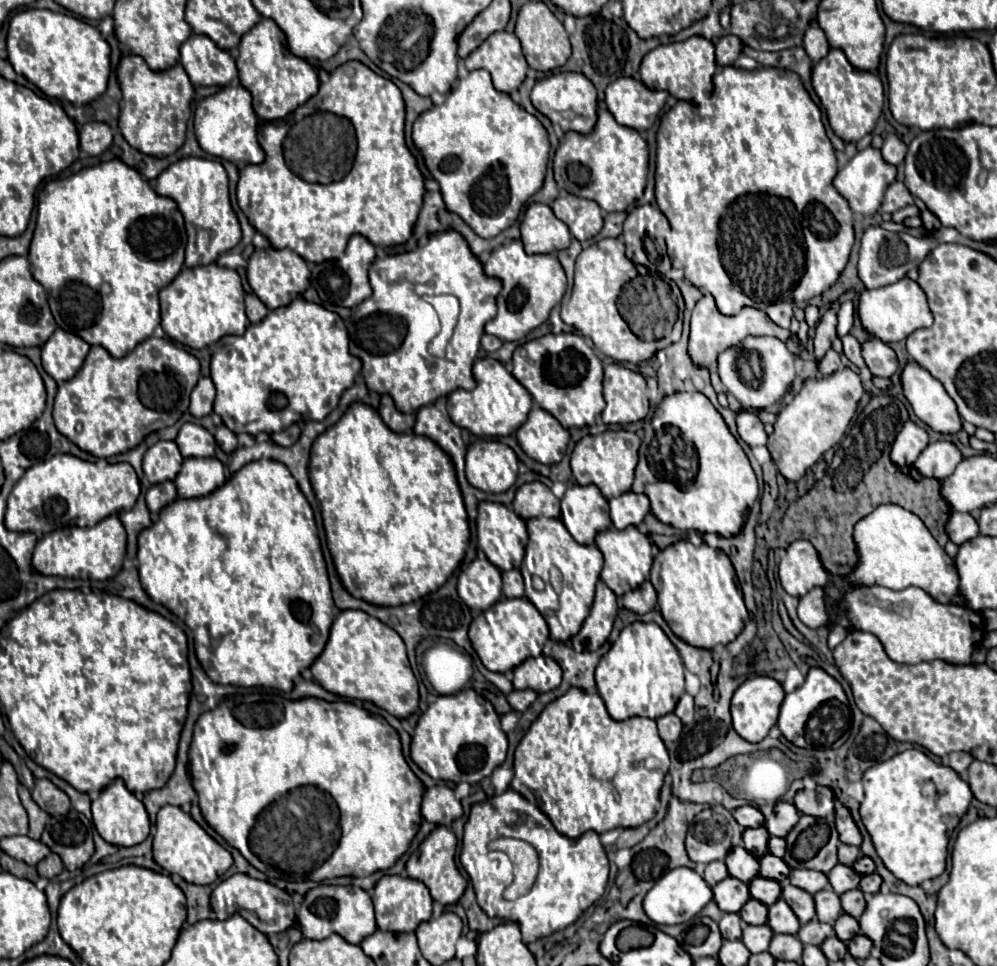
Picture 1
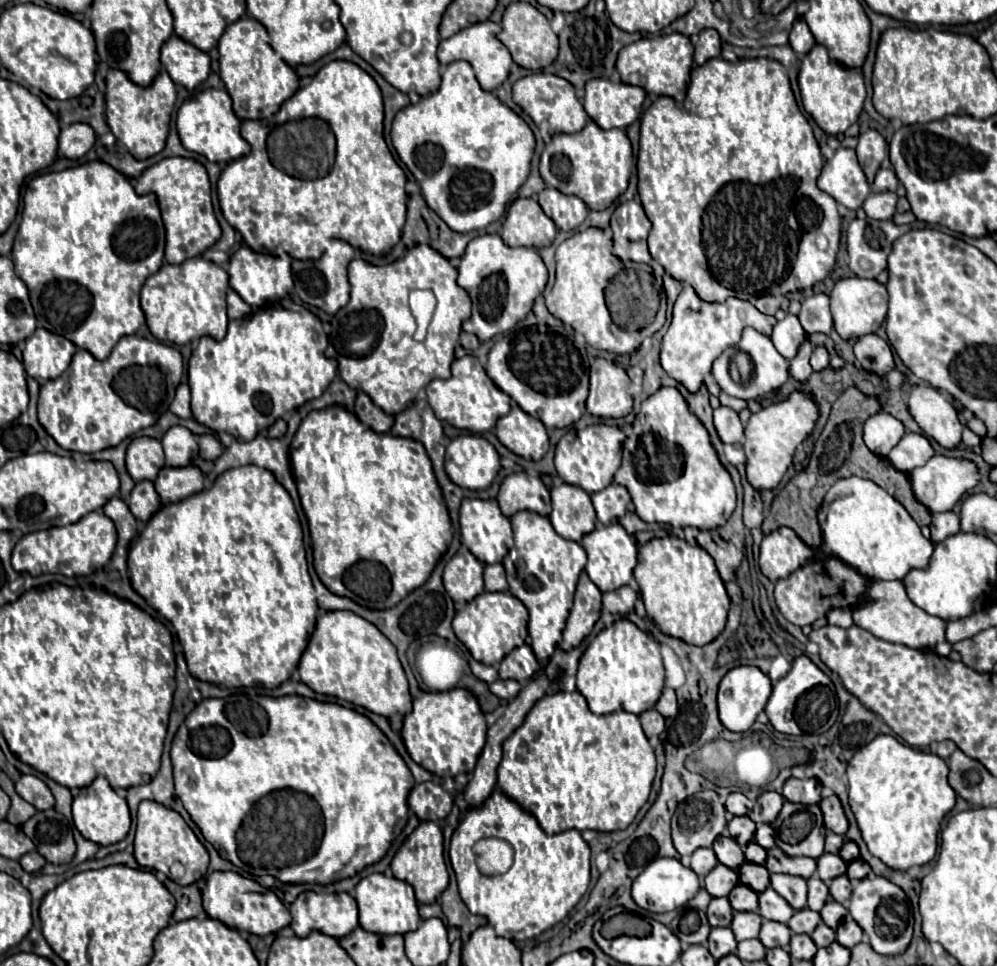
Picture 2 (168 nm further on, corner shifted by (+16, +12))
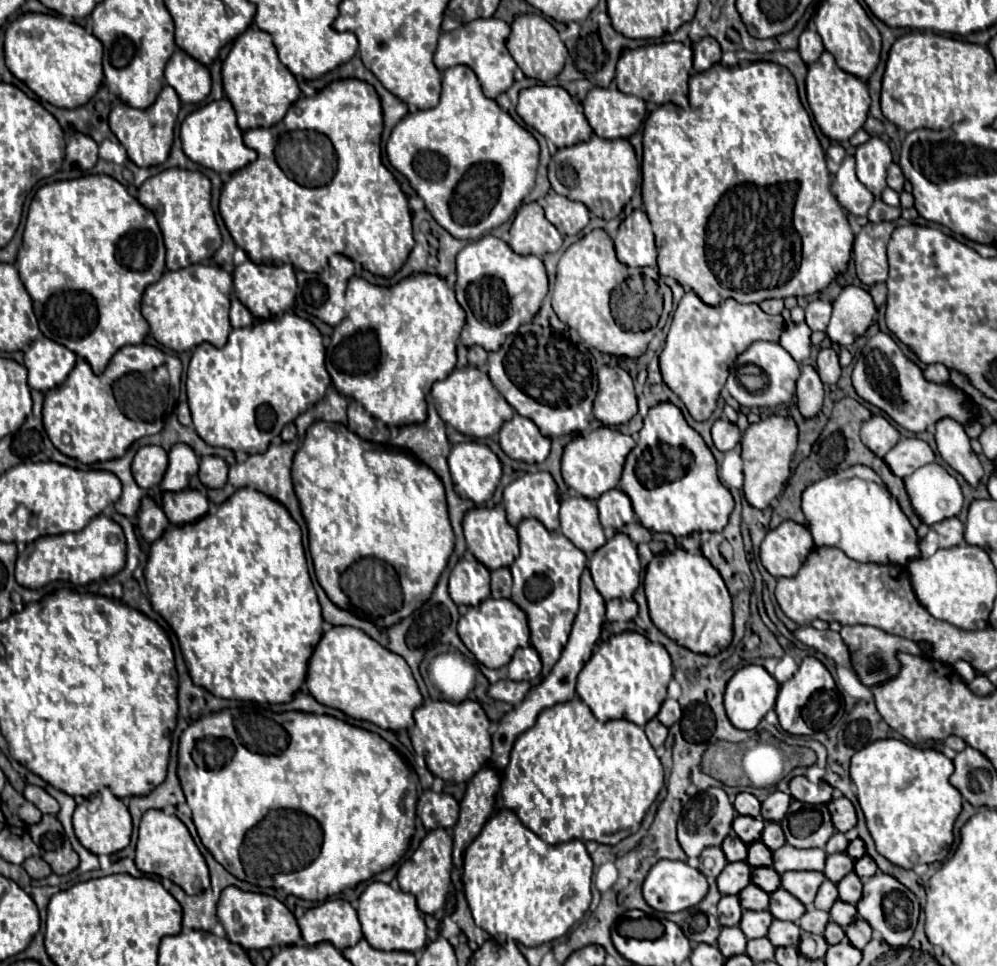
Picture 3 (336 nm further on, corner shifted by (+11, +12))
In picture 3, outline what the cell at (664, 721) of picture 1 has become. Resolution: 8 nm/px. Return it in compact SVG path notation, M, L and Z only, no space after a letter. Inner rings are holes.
M653 718L653 720L645 726L645 734L647 734L651 746L653 746L653 748L659 748L659 746L663 746L663 742L665 742L665 738L667 738L667 728L665 728L657 718Z

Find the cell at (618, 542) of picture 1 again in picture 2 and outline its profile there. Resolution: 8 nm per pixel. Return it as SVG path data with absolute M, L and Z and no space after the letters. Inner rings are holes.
M598 524L592 532L584 534L582 538L582 546L588 552L588 564L586 564L586 574L590 576L590 580L602 590L616 590L624 584L628 584L632 580L632 570L636 566L636 556L638 556L638 546L636 540L632 540L632 536L620 526L620 524L608 524L602 526Z

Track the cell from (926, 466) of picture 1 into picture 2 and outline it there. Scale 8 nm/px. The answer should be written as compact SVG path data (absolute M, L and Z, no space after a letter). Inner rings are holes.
M908 432L902 436L902 440L890 450L888 460L904 470L904 472L912 472L918 466L924 466L930 458L934 456L934 448L930 444L930 440L922 434L914 434Z

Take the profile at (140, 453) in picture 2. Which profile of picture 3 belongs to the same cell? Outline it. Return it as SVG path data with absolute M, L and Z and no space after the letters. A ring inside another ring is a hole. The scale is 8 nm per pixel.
M143 446L133 460L133 476L141 488L155 488L167 470L167 452L161 446Z

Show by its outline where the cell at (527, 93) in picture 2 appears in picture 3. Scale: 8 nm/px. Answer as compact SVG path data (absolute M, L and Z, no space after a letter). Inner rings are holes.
M533 86L533 88L521 90L517 114L523 118L527 126L535 128L539 134L551 140L557 148L587 142L593 134L593 130L589 128L589 122L583 116L583 110L577 108L575 100L561 86Z

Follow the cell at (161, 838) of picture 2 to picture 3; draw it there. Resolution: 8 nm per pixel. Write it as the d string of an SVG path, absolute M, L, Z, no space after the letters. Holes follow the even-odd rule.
M149 810L141 818L135 864L143 874L155 874L155 876L173 880L189 896L201 894L209 888L207 864L205 864L199 848L195 846L187 826L177 816L169 816L165 812Z

